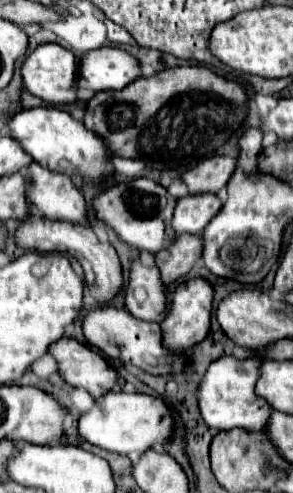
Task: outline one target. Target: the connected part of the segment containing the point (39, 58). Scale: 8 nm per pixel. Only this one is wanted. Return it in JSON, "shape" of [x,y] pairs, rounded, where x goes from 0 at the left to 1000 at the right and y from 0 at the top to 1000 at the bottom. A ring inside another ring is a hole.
{"shape":[[[140,89],[126,93],[92,118],[72,138],[85,183],[113,195],[181,207],[181,211],[229,211],[263,207],[263,122],[256,110],[208,89]]]}

